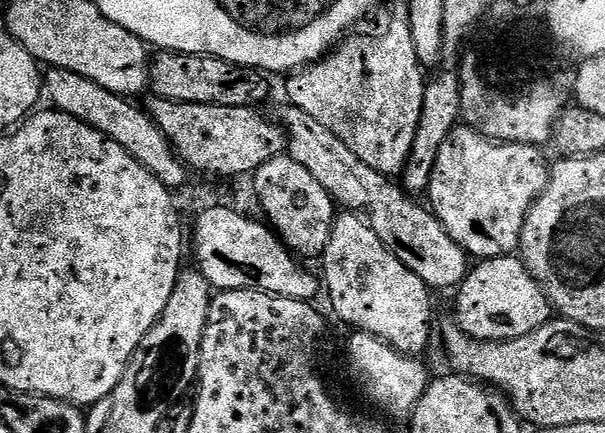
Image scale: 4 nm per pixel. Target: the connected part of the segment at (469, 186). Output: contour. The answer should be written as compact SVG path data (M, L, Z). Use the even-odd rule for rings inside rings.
M458 126L446 138L446 142L442 142L442 150L438 150L438 158L434 162L434 170L432 171L432 180L428 184L426 193L427 199L432 199L430 203L431 211L444 223L444 229L450 234L450 238L454 238L454 242L458 242L461 248L468 253L469 257L479 258L480 260L493 260L495 256L511 256L520 248L520 236L524 232L524 223L528 217L528 211L532 208L532 203L544 193L544 188L548 185L550 175L549 161L544 161L544 156L539 147L535 144L506 144L488 139L481 136L480 133L472 131L467 126Z

